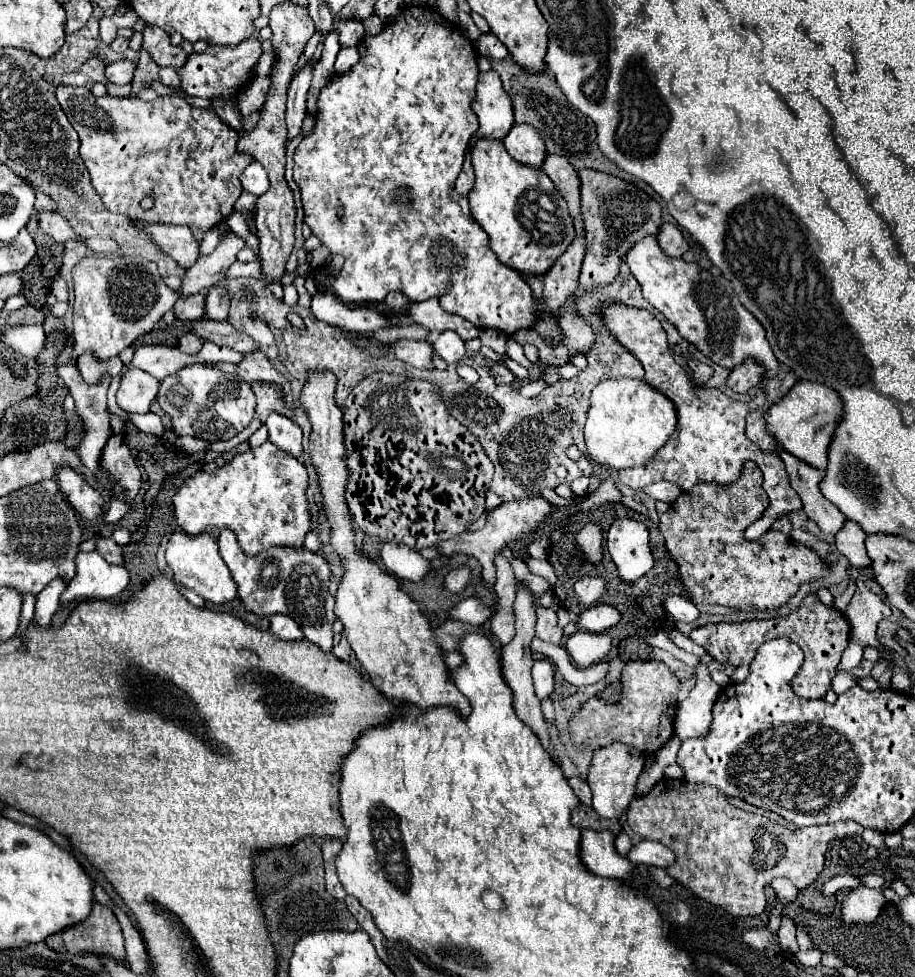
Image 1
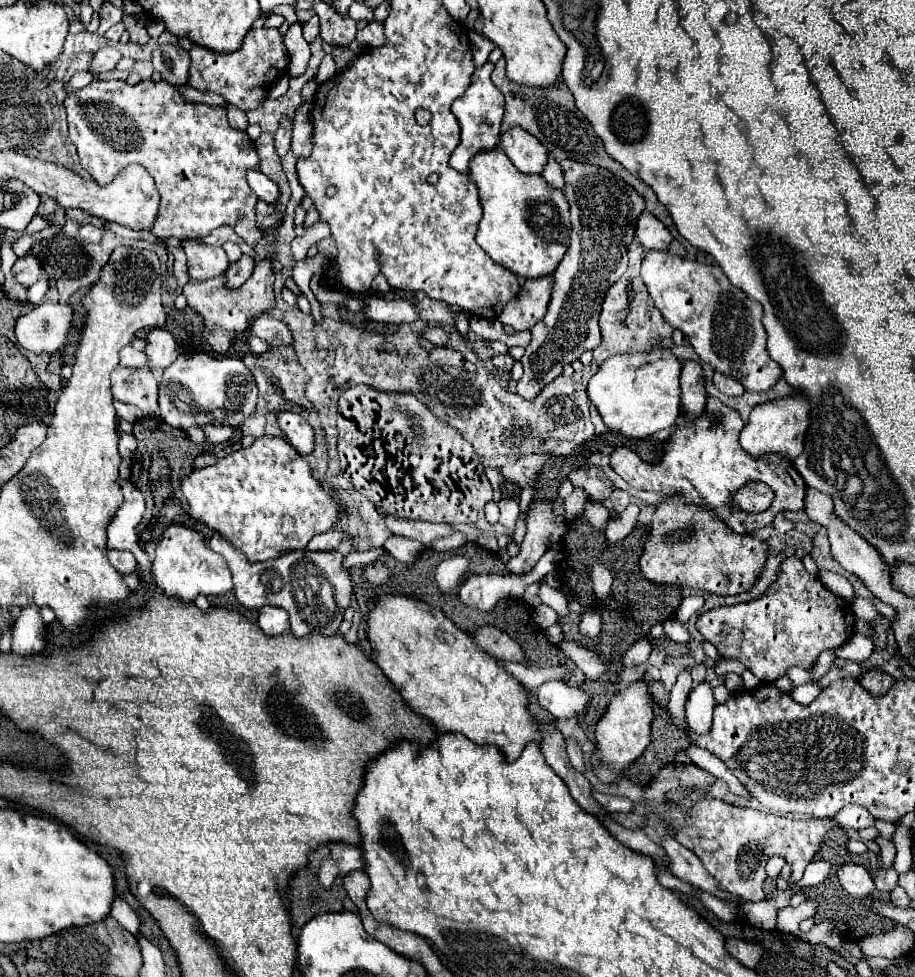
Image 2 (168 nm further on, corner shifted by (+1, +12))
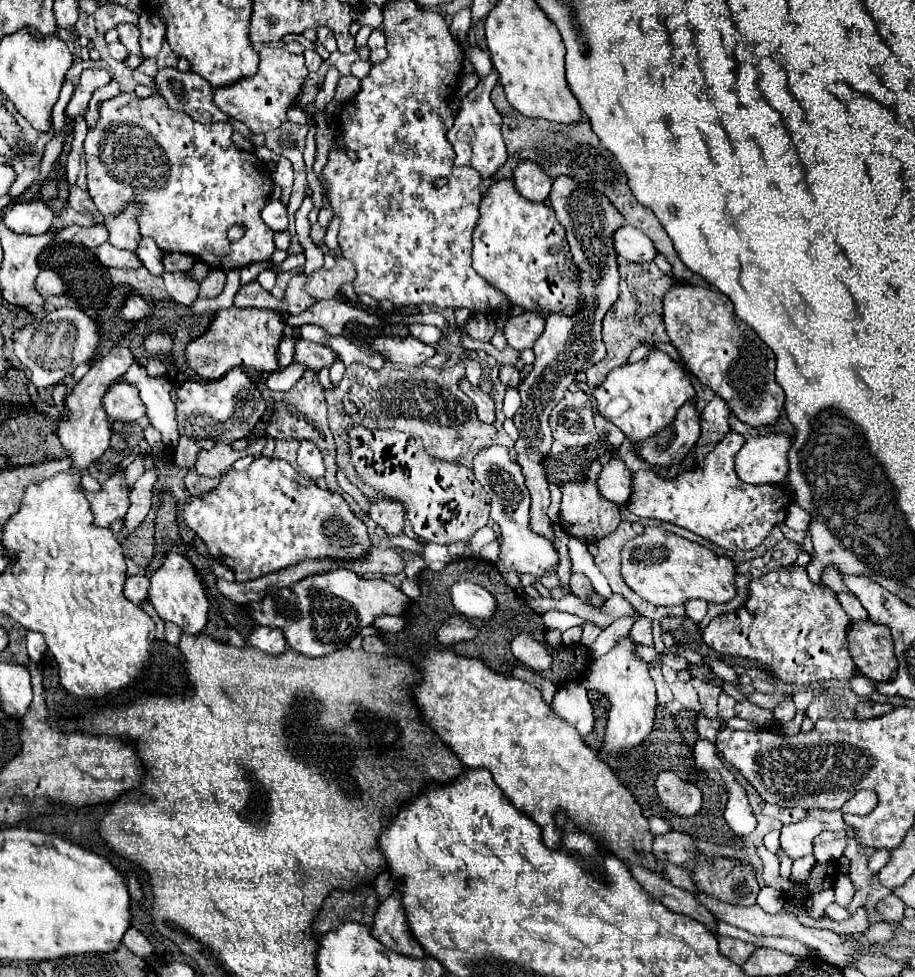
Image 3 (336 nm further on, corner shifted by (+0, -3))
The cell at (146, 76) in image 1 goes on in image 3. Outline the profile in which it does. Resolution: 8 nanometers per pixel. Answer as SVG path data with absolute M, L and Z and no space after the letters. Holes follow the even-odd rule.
M119 24L117 32L119 32L119 40L125 44L129 54L141 54L141 44L139 44L141 32L139 32L139 26L135 26L135 24Z

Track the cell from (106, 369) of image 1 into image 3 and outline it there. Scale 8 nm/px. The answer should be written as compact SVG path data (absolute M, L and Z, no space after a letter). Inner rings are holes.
M133 364L121 378L125 384L137 386L141 400L147 406L147 416L151 424L161 432L163 442L167 446L177 444L177 422L175 422L175 406L171 400L173 384L167 378L153 378L145 372L141 364Z

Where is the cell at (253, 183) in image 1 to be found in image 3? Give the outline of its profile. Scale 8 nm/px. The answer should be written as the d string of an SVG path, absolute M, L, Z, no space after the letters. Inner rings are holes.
M267 200L261 216L265 224L269 224L273 230L287 230L287 208L279 200Z

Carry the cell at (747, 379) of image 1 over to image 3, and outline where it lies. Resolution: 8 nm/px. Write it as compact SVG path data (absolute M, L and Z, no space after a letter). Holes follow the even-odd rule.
M715 396L701 412L701 436L697 444L705 446L721 442L721 438L729 432L729 416L731 408L727 402L721 396Z

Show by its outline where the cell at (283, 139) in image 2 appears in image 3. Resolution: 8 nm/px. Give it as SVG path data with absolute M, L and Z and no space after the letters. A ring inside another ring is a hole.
M277 158L277 168L273 174L273 182L279 186L291 186L293 184L293 166L287 158Z

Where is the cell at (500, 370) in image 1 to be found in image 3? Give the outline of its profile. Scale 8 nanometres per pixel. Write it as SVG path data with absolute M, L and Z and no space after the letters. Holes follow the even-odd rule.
M503 366L499 370L499 380L505 384L505 386L519 386L521 382L521 376L519 376L519 370L515 366Z

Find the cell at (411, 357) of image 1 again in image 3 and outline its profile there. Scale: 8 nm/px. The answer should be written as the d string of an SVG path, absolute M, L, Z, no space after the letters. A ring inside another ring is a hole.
M461 380L459 382L461 384L461 390L463 392L467 392L467 396L473 400L473 404L477 406L477 414L479 414L479 418L483 420L483 422L489 422L489 424L493 424L493 420L495 420L495 406L493 406L493 400L491 400L491 396L489 394L485 394L479 386L473 386L469 380Z

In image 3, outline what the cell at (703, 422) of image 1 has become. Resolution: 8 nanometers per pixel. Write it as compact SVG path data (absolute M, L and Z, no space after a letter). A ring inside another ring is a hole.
M737 432L725 434L713 452L705 456L702 468L683 472L671 480L658 477L650 469L631 472L629 510L639 518L657 518L687 528L713 544L735 550L757 548L775 526L787 518L787 508L793 504L793 494L779 486L745 484L735 474L735 454L741 450L745 438Z

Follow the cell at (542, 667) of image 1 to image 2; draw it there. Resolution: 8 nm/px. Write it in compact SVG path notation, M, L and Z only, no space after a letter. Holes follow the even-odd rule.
M548 681L536 691L538 703L554 719L574 719L590 707L590 695L580 687L566 687L562 681Z

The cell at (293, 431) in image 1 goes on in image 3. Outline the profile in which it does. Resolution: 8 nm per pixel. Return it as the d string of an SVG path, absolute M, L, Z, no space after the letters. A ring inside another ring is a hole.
M301 440L299 450L297 450L297 464L311 476L311 478L321 478L325 474L323 458L319 448L311 440Z

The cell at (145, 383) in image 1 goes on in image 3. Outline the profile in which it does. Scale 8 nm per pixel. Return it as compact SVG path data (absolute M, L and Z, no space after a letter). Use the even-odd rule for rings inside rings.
M115 382L103 398L103 406L111 420L133 422L145 416L145 404L139 398L139 390L131 384Z

